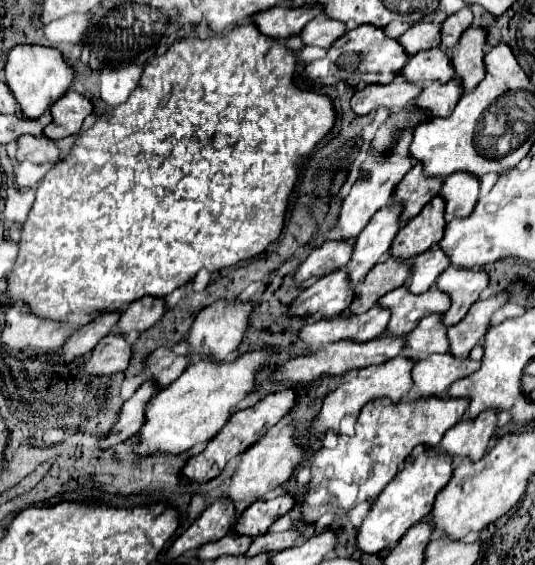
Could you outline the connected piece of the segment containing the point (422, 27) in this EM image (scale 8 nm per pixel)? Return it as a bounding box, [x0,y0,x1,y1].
[400,21,442,55]

